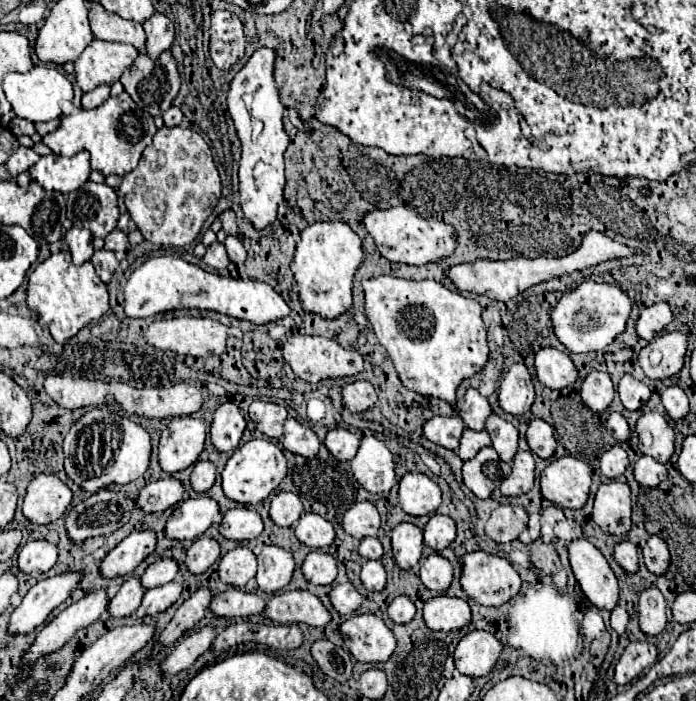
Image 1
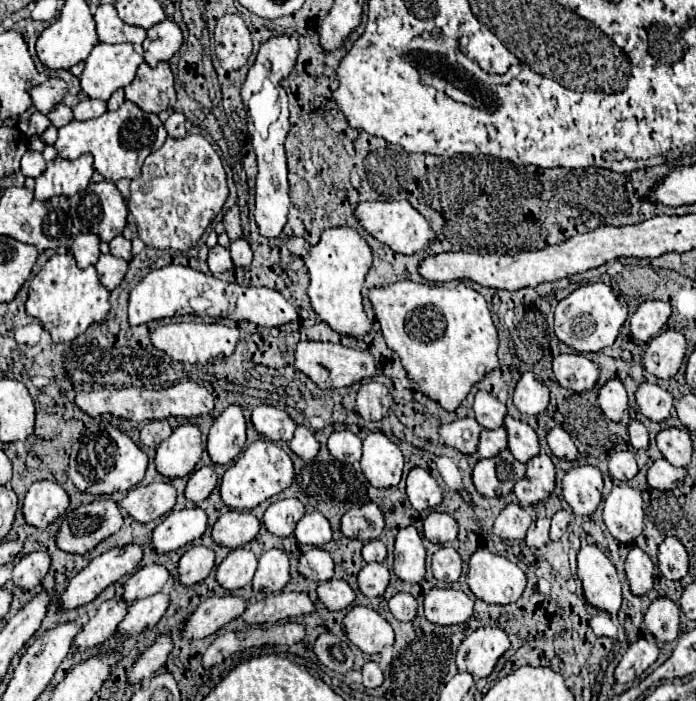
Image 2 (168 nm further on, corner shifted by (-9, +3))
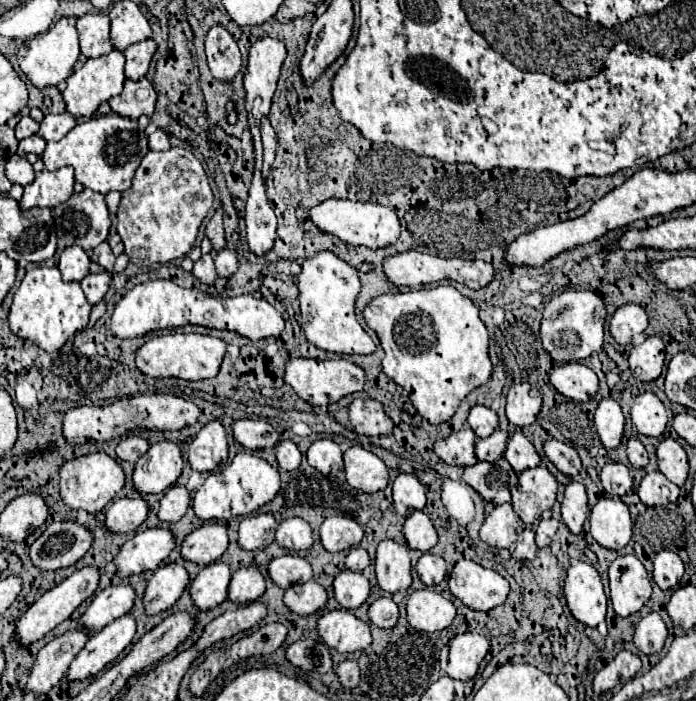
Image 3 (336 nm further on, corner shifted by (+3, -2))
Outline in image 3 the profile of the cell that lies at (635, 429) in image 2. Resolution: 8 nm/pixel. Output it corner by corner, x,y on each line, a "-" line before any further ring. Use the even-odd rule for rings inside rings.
632,436
630,440
628,440
628,460
630,460
630,464
634,466
634,468
646,468
646,464
648,464
648,454
646,454
646,448
642,446
642,442
636,438
636,436

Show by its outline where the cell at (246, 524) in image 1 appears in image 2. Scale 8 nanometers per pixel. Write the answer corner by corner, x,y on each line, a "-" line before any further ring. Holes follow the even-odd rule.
232,509
224,513
212,527
212,539
218,545
236,549
250,543
260,531
260,521
250,511

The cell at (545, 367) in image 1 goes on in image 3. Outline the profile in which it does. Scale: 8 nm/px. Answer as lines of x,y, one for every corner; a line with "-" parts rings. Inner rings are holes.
570,362
552,370
554,388
576,402
590,402
598,394
598,376
580,362

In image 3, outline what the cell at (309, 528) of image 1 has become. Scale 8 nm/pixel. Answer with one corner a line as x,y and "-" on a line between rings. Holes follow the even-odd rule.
288,518
282,520
276,528
276,544
286,548
286,550
308,550
314,540
312,540
312,530
310,526
300,520
300,518

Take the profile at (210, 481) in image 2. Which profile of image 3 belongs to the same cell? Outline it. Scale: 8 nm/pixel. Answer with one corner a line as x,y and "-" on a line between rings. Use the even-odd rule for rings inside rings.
172,486
164,492
160,506
158,506
158,512
156,512
156,518
162,524
174,524
186,514
188,506
190,506
188,490
184,486

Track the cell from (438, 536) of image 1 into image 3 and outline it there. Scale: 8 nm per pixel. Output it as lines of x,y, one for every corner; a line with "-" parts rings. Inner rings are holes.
418,510
412,512
404,522
404,538
412,550
420,550
420,552
428,552
438,542
438,534
430,518

